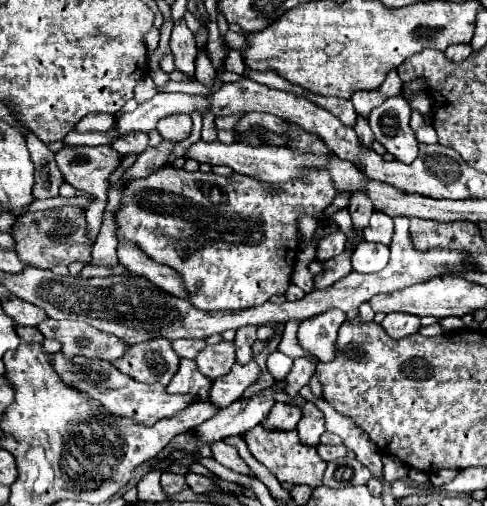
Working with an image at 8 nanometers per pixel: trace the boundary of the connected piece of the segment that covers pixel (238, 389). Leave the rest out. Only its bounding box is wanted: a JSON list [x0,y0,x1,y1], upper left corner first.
[209,340,271,408]

